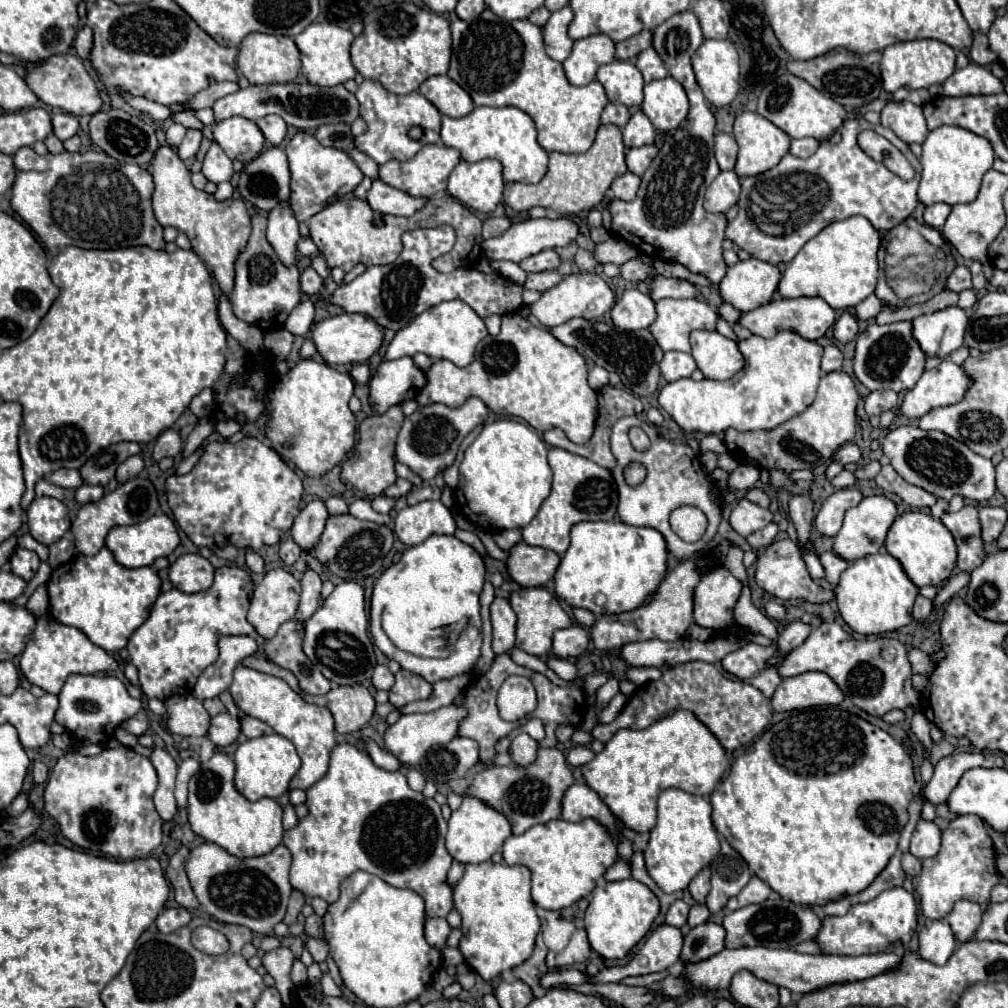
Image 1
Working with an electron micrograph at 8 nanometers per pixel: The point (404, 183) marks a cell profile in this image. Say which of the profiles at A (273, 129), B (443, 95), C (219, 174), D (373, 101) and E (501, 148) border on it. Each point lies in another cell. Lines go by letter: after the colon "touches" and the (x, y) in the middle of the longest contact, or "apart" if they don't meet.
A: apart
B: apart
C: apart
D: touches (412, 157)
E: touches (454, 148)

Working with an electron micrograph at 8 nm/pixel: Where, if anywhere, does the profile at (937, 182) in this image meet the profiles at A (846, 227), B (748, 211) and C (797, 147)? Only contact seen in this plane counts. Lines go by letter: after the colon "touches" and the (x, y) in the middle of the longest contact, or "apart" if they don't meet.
A: apart
B: touches (919, 180)
C: apart

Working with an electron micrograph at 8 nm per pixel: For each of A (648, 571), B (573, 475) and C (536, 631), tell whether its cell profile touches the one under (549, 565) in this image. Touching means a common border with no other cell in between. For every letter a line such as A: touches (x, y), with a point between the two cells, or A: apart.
A: touches (556, 569)
B: touches (541, 546)
C: touches (534, 586)

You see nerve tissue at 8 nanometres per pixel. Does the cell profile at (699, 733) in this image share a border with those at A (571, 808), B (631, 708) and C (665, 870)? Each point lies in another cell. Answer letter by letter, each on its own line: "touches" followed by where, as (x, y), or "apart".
A: touches (602, 800)
B: touches (667, 716)
C: touches (669, 788)

